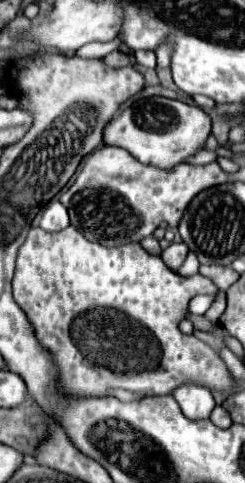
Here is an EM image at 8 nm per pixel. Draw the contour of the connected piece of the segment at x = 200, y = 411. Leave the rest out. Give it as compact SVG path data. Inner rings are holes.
M181 385L175 393L173 393L175 401L179 403L183 415L187 419L209 419L213 407L215 407L215 399L211 395L211 391L207 391L205 387L195 387L195 385Z

